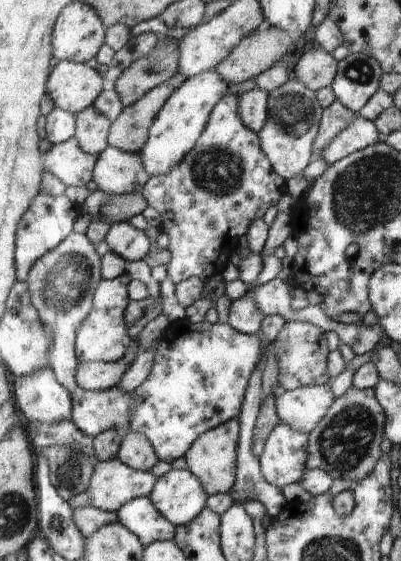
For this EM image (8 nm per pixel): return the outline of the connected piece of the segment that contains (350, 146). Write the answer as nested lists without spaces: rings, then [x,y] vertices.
[[[358,115],[321,151],[321,158],[325,159],[330,166],[354,151],[365,149],[381,140],[383,141],[384,138],[381,137],[374,122],[367,121]]]

